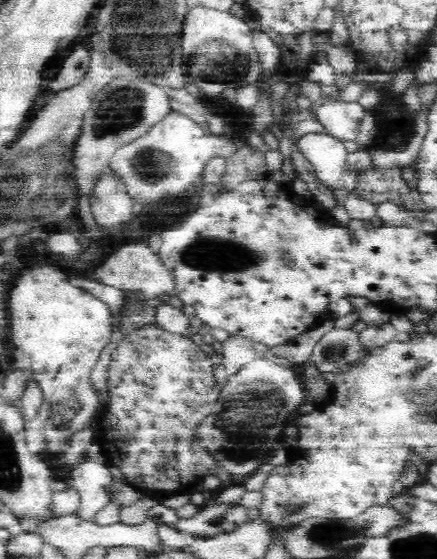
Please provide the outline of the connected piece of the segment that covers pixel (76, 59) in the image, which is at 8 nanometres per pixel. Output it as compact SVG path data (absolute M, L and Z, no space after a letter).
M80 42L80 45L74 48L74 51L66 59L64 67L60 68L58 77L50 83L50 87L54 91L60 91L66 89L66 87L72 87L83 81L86 76L90 65L90 50L84 43Z

